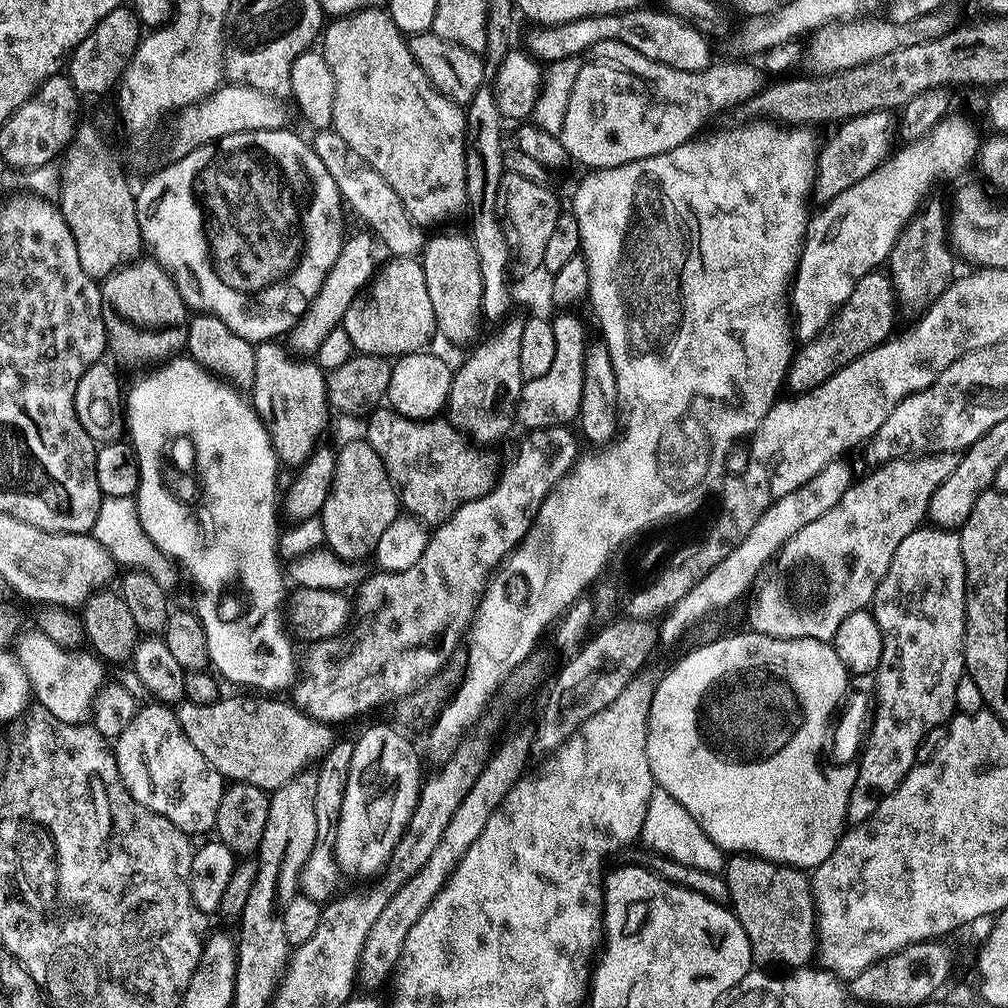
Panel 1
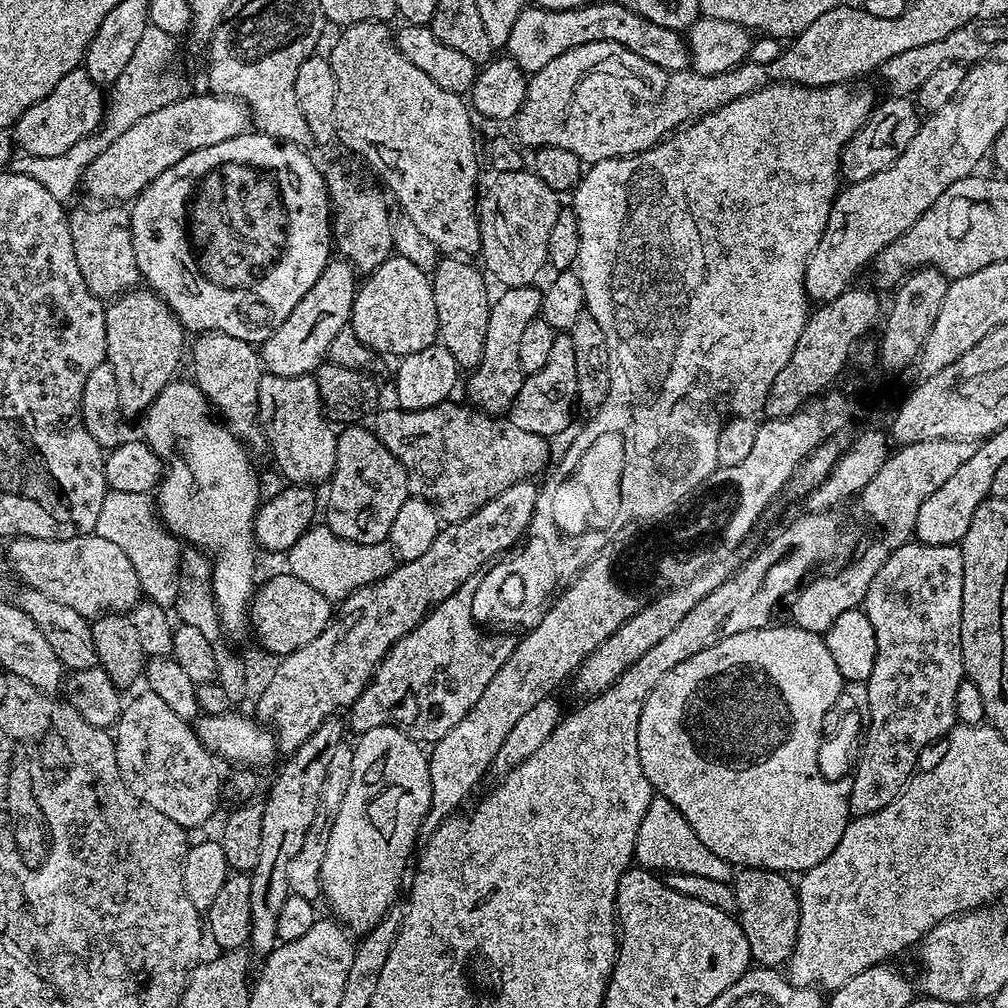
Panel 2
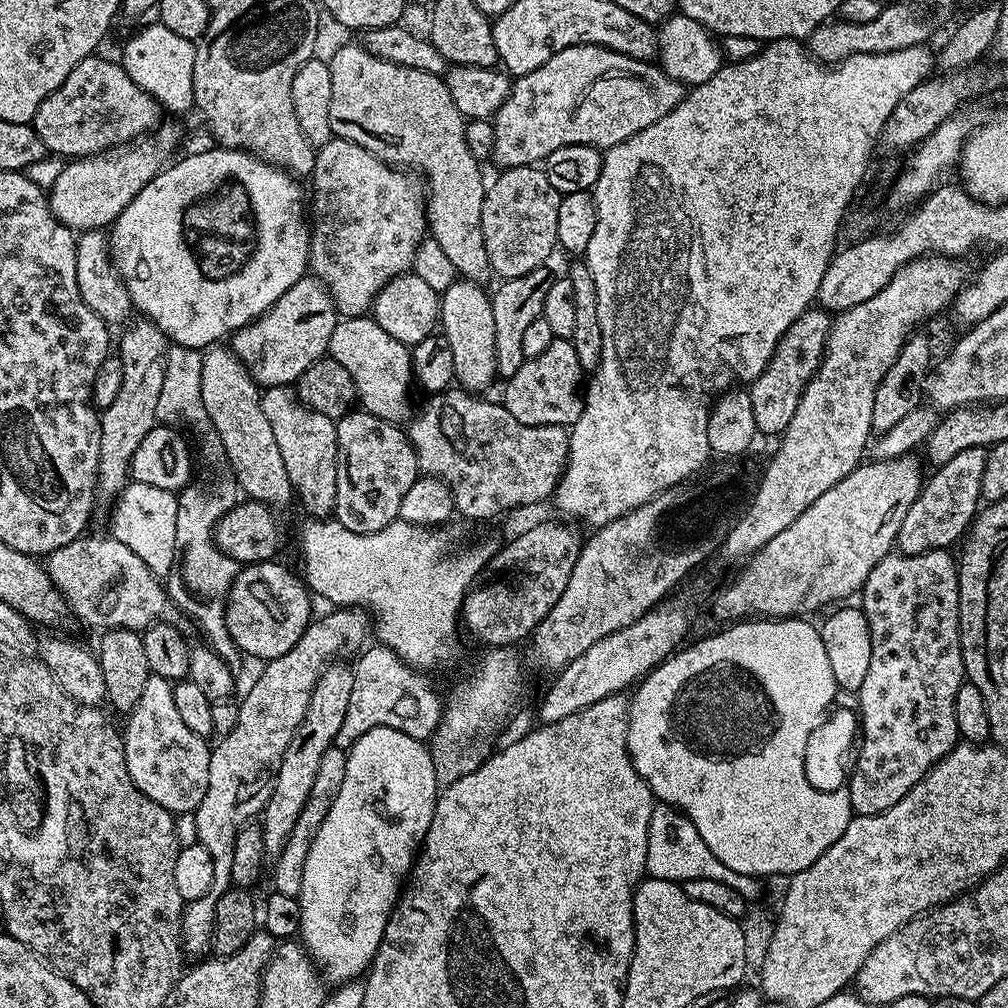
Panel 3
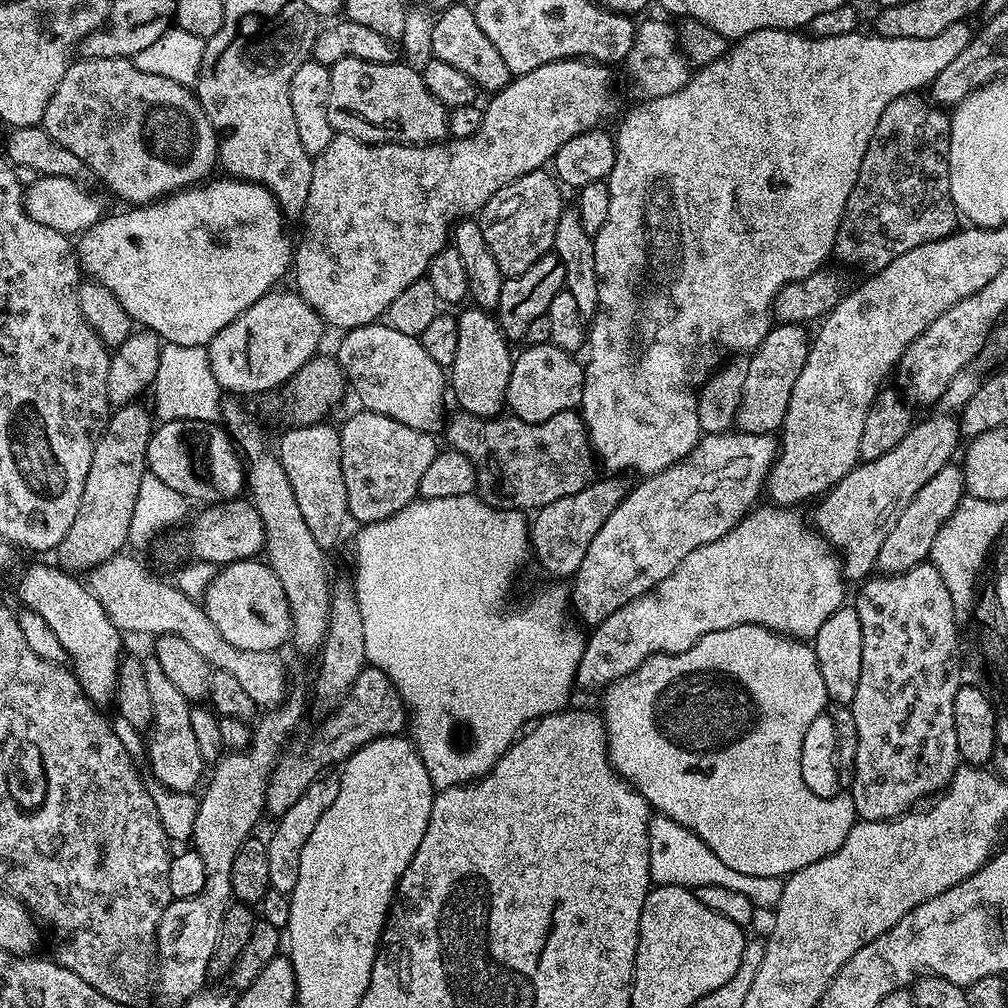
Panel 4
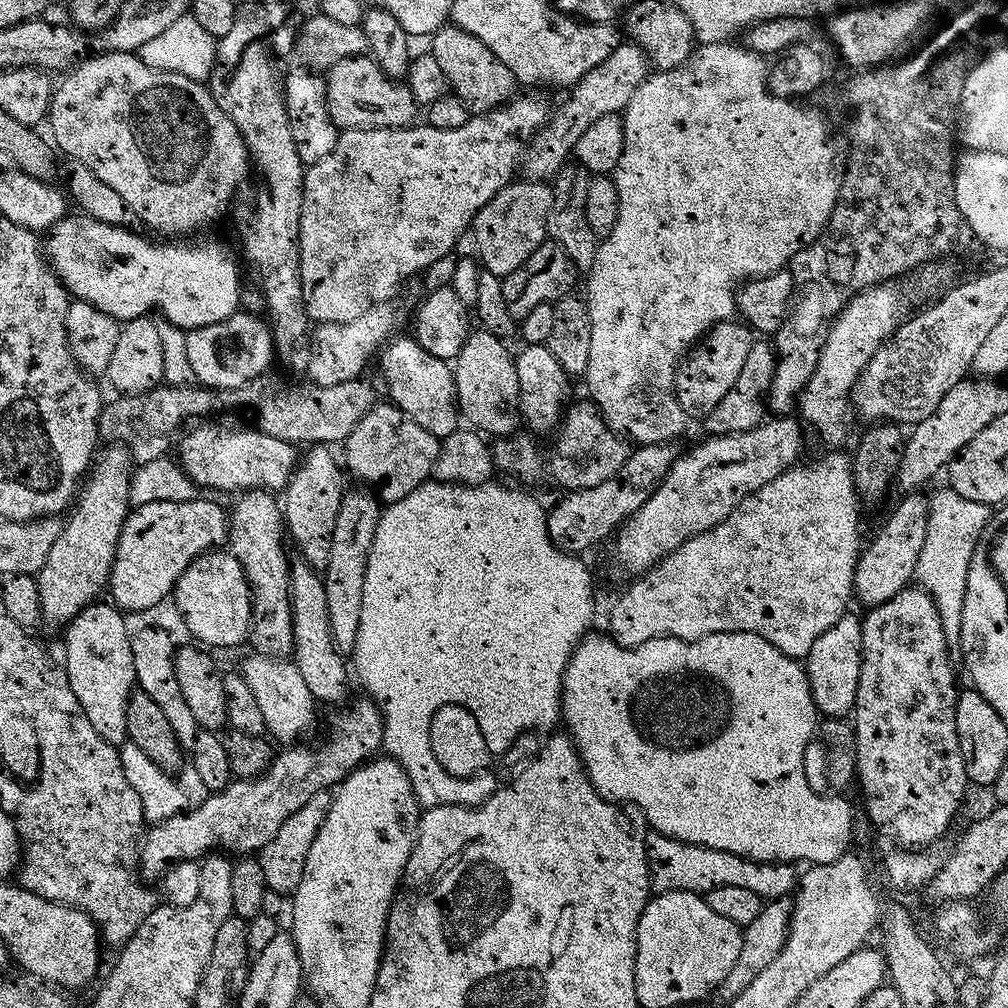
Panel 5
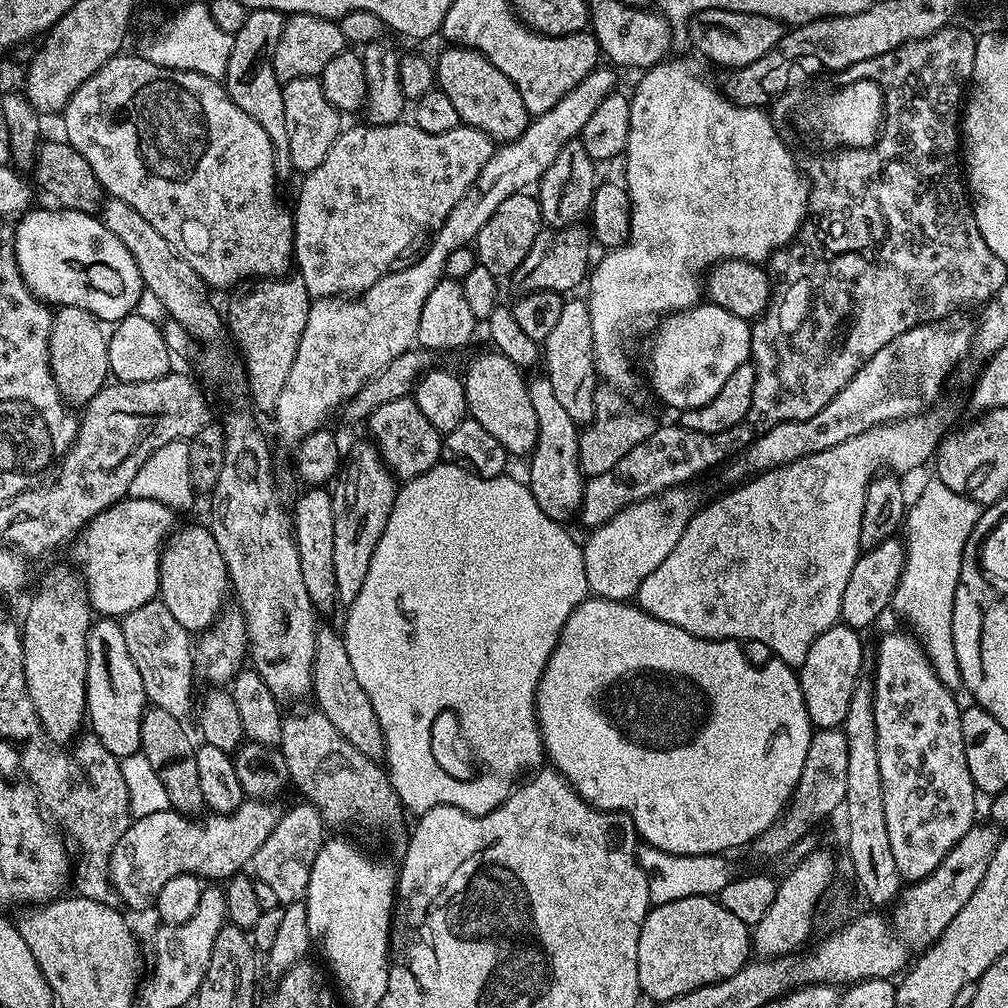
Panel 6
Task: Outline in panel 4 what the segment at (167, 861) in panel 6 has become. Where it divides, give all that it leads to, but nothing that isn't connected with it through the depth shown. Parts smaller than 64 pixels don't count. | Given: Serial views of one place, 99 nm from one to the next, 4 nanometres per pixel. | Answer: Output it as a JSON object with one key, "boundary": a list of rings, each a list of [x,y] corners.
{"boundary":[[[365,666],[358,674],[354,686],[350,686],[348,695],[331,709],[332,712],[316,728],[316,733],[305,744],[293,743],[277,760],[268,780],[267,815],[279,818],[306,794],[310,782],[314,782],[333,766],[343,765],[355,752],[362,750],[370,742],[383,736],[398,736],[405,731],[410,720],[409,709],[404,707],[404,699],[382,670]]]}

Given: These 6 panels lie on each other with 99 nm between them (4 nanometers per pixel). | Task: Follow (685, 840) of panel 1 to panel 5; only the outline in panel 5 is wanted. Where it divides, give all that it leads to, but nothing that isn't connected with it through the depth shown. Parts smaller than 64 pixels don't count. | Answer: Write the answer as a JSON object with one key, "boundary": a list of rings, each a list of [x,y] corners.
{"boundary":[[[654,831],[645,835],[644,844],[648,848],[648,878],[653,893],[707,894],[718,886],[742,886],[742,890],[750,890],[767,902],[785,899],[798,884],[798,868],[792,862],[761,864],[758,860],[747,860],[746,857],[733,852],[723,852],[697,844],[683,844],[680,840]]]}

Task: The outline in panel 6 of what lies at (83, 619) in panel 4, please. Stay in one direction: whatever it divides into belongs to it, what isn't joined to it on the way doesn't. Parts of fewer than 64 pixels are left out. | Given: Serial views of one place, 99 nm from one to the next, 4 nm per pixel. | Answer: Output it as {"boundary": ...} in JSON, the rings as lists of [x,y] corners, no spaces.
{"boundary":[[[100,618],[88,629],[88,691],[87,723],[110,754],[119,758],[140,752],[142,738],[142,718],[146,707],[146,697],[142,686],[142,674],[126,650],[126,638],[120,624],[112,618]]]}

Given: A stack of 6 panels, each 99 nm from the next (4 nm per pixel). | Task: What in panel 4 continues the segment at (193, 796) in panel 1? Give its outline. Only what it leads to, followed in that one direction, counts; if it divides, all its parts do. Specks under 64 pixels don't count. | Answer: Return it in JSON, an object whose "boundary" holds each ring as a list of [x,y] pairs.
{"boundary":[[[155,658],[145,659],[144,669],[154,706],[152,726],[146,732],[146,761],[152,767],[152,776],[159,787],[191,793],[199,782],[200,775],[201,780],[205,775],[206,761],[202,758],[202,750],[198,750],[197,740],[194,739],[194,726],[190,726],[190,702],[170,683],[170,678],[166,678],[166,673],[162,671],[162,666],[158,666]]]}

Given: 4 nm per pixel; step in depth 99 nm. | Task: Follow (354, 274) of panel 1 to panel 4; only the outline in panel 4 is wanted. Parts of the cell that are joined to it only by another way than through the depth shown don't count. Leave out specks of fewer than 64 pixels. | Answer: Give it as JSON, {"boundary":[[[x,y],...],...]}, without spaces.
{"boundary":[[[273,290],[267,292],[262,298],[258,298],[258,302],[254,302],[254,306],[250,306],[245,312],[238,314],[238,318],[234,318],[234,321],[224,326],[207,345],[208,364],[213,378],[223,391],[227,393],[230,391],[234,394],[245,392],[246,395],[252,396],[255,392],[268,392],[271,388],[279,389],[307,360],[317,355],[319,348],[316,347],[319,346],[320,339],[323,338],[324,331],[326,331],[324,321],[301,298],[299,292],[295,290],[280,291]]]}

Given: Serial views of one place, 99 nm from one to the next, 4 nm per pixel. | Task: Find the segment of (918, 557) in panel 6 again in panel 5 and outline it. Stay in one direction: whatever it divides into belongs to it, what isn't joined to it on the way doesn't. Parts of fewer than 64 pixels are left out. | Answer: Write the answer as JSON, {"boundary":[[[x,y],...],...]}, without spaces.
{"boundary":[[[941,486],[936,493],[931,493],[928,501],[928,521],[926,522],[926,538],[922,542],[922,554],[918,554],[918,566],[914,577],[915,583],[930,594],[934,606],[938,606],[938,618],[942,618],[942,630],[946,634],[949,651],[956,652],[960,648],[962,626],[962,598],[966,598],[966,570],[970,570],[970,562],[977,555],[976,543],[980,535],[990,524],[989,505],[982,502],[970,502],[970,498],[962,498],[952,488]]]}

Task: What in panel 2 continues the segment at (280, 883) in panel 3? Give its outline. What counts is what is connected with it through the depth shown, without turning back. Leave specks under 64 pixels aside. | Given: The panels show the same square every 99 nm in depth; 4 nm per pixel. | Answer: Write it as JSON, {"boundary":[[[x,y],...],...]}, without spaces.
{"boundary":[[[341,742],[338,746],[334,746],[334,754],[330,754],[330,766],[326,769],[326,782],[322,782],[322,794],[318,798],[318,810],[314,814],[314,822],[310,822],[310,830],[306,830],[302,847],[298,849],[298,854],[294,854],[286,874],[289,893],[313,902],[319,901],[322,896],[320,891],[322,858],[326,858],[326,842],[330,842],[332,817],[342,806],[342,798],[346,798],[346,789],[350,786],[350,774],[354,774],[355,753],[355,747],[348,742]]]}

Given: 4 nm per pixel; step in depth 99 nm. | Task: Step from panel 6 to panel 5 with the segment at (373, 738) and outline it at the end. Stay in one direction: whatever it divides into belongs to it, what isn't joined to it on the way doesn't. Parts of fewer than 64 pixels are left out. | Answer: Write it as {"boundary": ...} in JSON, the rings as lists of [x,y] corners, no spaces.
{"boundary":[[[293,563],[290,568],[290,590],[292,591],[292,647],[295,666],[302,674],[304,687],[310,690],[310,694],[317,702],[324,703],[325,700],[326,703],[332,704],[331,706],[339,705],[343,701],[340,699],[348,692],[350,668],[345,657],[336,649],[336,643],[330,634],[330,613],[326,610],[324,577],[309,564]]]}

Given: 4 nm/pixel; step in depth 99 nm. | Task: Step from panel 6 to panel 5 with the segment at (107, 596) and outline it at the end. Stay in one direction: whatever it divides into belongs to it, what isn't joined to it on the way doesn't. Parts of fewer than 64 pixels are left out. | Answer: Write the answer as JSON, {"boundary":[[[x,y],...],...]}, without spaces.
{"boundary":[[[212,500],[146,502],[129,511],[118,538],[116,557],[108,576],[111,603],[125,613],[156,608],[173,595],[181,574],[203,554],[219,549],[228,539],[228,512]]]}

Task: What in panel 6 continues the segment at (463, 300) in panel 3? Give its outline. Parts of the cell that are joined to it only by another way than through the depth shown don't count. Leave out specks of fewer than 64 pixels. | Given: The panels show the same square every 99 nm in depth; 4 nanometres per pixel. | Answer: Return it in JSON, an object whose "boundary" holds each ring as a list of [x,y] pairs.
{"boundary":[[[487,350],[472,360],[468,373],[462,379],[466,390],[468,415],[478,422],[489,434],[502,442],[509,457],[527,457],[535,452],[538,442],[538,417],[534,415],[534,402],[530,402],[528,380],[525,373],[510,358],[498,350]]]}

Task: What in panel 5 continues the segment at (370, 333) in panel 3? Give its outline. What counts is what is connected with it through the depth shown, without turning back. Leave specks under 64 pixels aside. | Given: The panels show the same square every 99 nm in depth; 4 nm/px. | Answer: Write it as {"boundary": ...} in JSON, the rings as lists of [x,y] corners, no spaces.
{"boundary":[[[414,338],[400,339],[389,340],[378,353],[380,372],[384,375],[385,386],[388,387],[387,399],[396,404],[398,410],[410,414],[410,418],[414,418],[414,422],[418,422],[418,426],[422,426],[422,430],[430,430],[430,434],[434,434],[438,438],[454,434],[461,427],[462,417],[460,415],[460,405],[456,402],[456,378],[449,361],[422,350],[422,346]]]}

